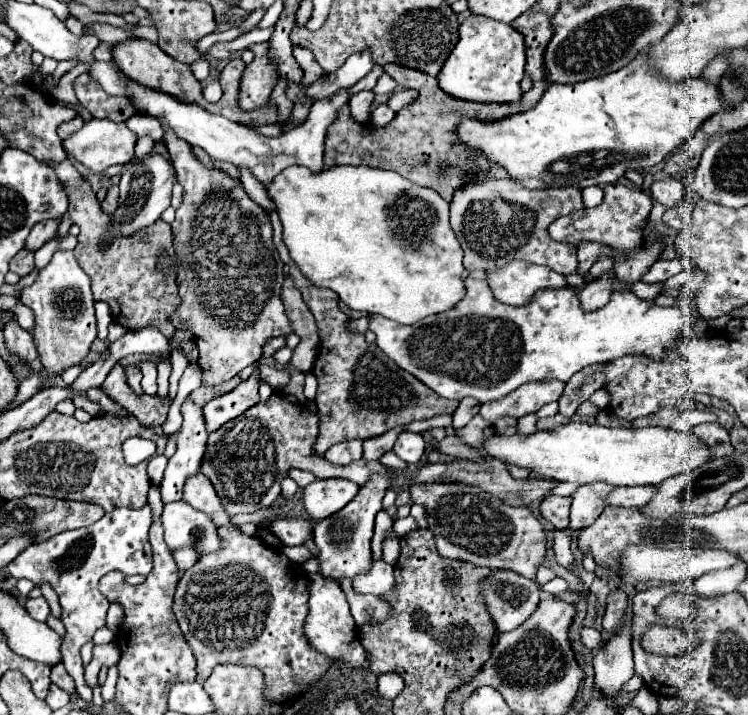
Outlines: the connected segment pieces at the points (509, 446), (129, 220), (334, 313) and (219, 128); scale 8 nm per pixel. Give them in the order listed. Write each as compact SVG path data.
M579 421L555 427L553 431L537 431L529 437L519 433L511 437L493 435L485 441L485 451L503 463L529 467L537 477L579 485L603 481L613 487L657 485L669 477L695 471L703 463L711 461L709 447L693 433L681 433L663 427L611 429L597 423L591 425Z
M149 155L141 163L127 165L119 181L119 207L111 217L111 235L131 237L135 235L135 231L141 231L151 223L155 223L159 215L171 205L173 183L175 183L173 165L161 155Z
M269 211L273 223L273 243L279 251L283 263L289 265L289 273L295 281L295 287L301 291L305 305L315 317L319 327L319 351L311 373L317 377L317 407L319 407L319 437L315 443L315 451L321 457L333 443L349 441L349 439L371 439L383 435L387 429L397 425L407 425L411 421L431 419L435 415L453 413L457 409L457 401L449 401L439 397L427 385L423 385L417 377L403 371L393 359L383 355L375 343L367 343L365 335L351 333L347 321L351 319L339 309L339 295L331 289L315 287L295 265L291 259L287 245L283 243L283 225L279 223L279 215Z
M129 79L127 83L127 95L131 95L135 107L139 109L139 113L147 113L153 115L157 119L167 119L169 127L185 141L189 141L195 147L201 147L203 151L207 151L207 155L211 155L211 159L219 159L219 161L227 161L231 165L235 165L237 169L247 169L251 171L261 183L263 187L267 187L273 177L287 169L289 165L305 165L311 171L319 173L323 169L323 141L325 141L325 131L331 125L331 121L335 119L337 111L349 101L349 91L343 89L339 91L339 95L335 95L329 101L315 101L311 111L309 111L309 119L285 133L281 133L279 137L265 137L259 131L233 123L223 115L211 115L205 109L191 105L191 103L181 103L171 95L147 89L135 81Z

